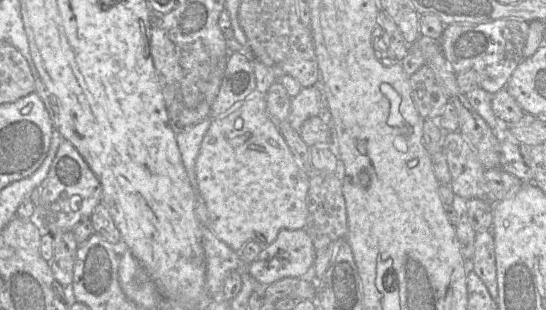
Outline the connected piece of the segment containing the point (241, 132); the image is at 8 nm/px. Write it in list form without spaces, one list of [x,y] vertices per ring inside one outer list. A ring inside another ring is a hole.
[[[254,90],[236,111],[224,118],[212,119],[195,163],[197,187],[207,206],[208,228],[236,252],[250,241],[268,247],[282,229],[305,229],[308,222],[310,175],[297,165],[277,125],[268,115],[265,95]]]

